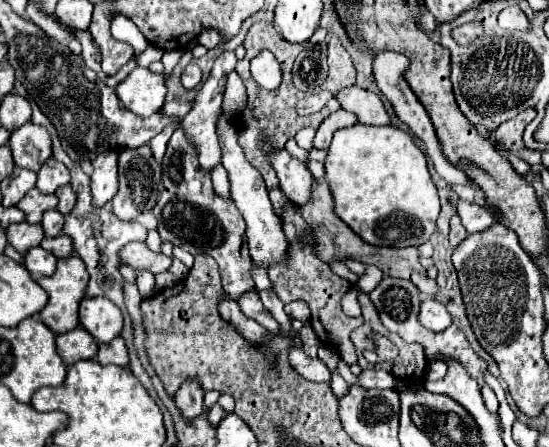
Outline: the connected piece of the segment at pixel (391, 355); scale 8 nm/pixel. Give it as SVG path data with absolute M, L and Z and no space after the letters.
M372 334L375 341L375 352L364 351L366 360L372 364L393 361L398 356L397 347L386 337L379 334Z

